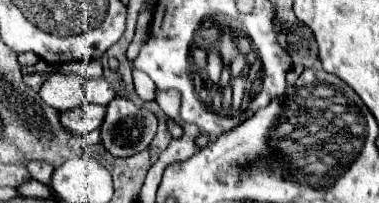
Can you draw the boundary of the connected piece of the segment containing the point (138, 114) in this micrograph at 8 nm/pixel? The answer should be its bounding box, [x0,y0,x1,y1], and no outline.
[102,96,158,156]

